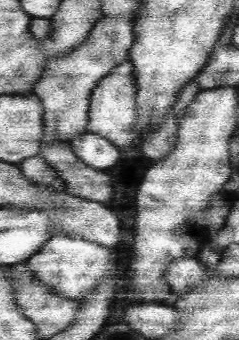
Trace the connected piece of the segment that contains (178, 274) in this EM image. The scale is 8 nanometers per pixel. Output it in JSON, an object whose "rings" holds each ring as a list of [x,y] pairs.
{"rings":[[[182,258],[170,264],[168,272],[166,272],[166,282],[170,284],[170,288],[176,294],[184,294],[190,292],[190,288],[196,288],[198,284],[202,284],[202,280],[206,280],[206,276],[210,274],[210,270],[206,266],[200,264],[198,258]]]}

